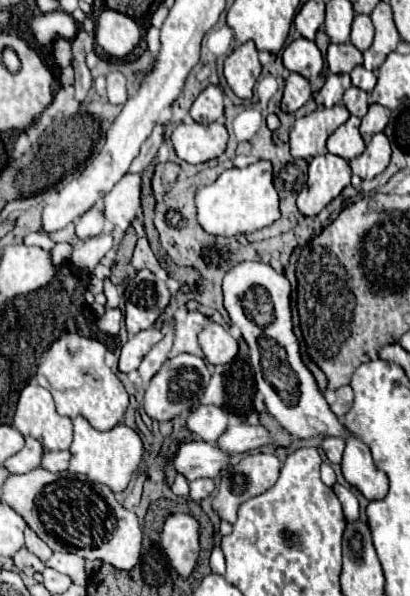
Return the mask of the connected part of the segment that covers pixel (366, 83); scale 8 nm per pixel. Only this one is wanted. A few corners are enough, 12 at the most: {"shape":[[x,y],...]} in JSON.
{"shape":[[355,66],[351,72],[351,82],[363,92],[375,88],[375,72]]}

